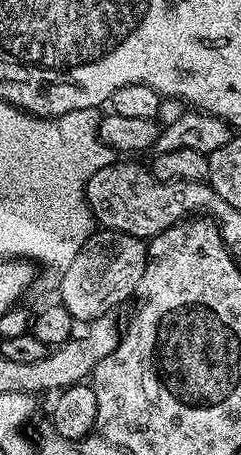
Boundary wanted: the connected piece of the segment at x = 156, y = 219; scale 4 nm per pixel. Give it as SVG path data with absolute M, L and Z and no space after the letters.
M115 160L100 168L92 180L86 182L86 204L95 223L103 230L124 232L143 240L155 238L187 216L199 213L194 203L195 183L159 182L149 169L137 166L134 160Z

